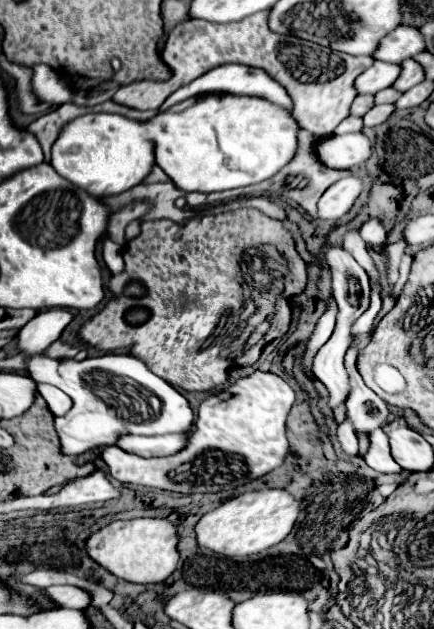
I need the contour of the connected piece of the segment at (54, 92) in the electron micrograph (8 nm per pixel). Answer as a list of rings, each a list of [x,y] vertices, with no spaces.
[[[33,65],[31,89],[39,101],[47,101],[53,105],[71,103],[71,99],[73,99],[73,91],[65,83],[65,77],[59,75],[49,65]]]

